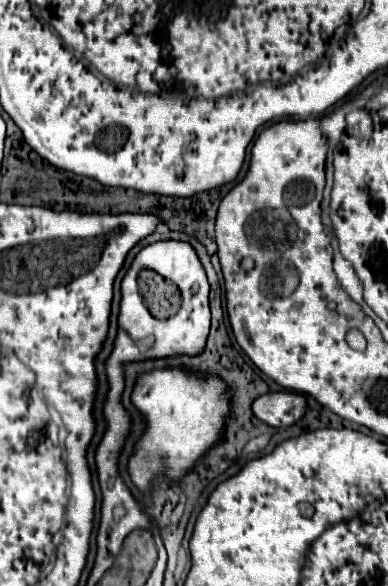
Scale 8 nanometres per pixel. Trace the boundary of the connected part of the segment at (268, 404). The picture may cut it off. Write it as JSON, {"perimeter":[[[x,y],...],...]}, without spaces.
{"perimeter":[[[287,390],[269,392],[255,398],[251,404],[251,410],[253,410],[253,416],[261,422],[273,428],[287,428],[303,418],[305,398]]]}

